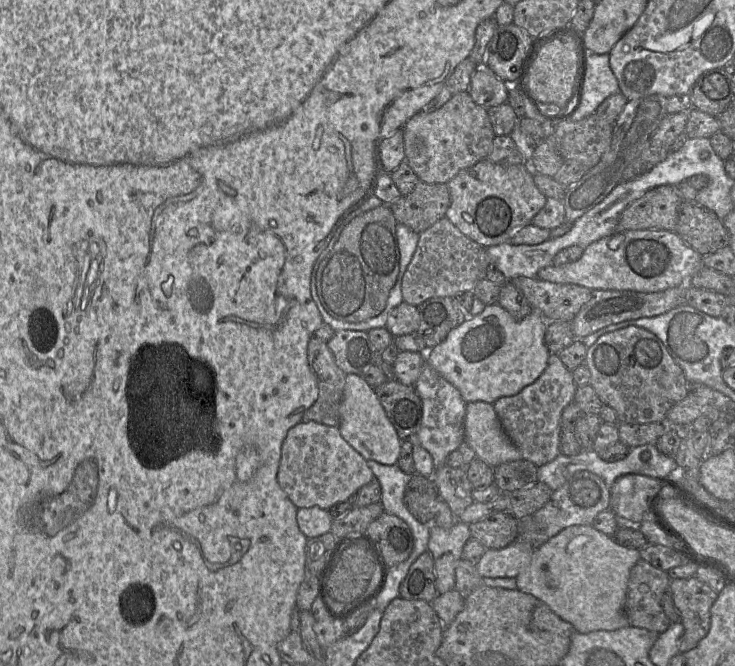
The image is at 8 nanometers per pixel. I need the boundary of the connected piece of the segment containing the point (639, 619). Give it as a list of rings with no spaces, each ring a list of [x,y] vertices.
[[[642,559],[635,564],[630,571],[624,605],[630,626],[657,633],[669,628],[671,621],[663,611],[661,600],[671,580],[667,572]]]

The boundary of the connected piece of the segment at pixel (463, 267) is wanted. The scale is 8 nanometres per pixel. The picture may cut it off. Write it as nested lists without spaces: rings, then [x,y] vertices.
[[[448,218],[439,219],[431,227],[418,234],[417,248],[401,280],[404,302],[417,307],[430,298],[454,297],[459,292],[472,291],[478,281],[485,279],[490,267],[486,247],[465,236]]]

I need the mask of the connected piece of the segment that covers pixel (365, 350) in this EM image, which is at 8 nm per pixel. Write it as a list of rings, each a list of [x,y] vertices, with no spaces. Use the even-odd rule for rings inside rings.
[[[338,330],[327,341],[339,368],[346,374],[358,374],[383,362],[366,331]]]

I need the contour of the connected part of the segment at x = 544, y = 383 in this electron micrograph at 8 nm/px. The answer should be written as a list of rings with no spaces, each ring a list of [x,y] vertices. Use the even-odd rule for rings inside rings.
[[[550,353],[548,364],[537,380],[519,393],[499,398],[493,403],[505,433],[520,451],[522,458],[539,467],[559,455],[562,411],[573,402],[576,389],[572,372],[557,354]]]

